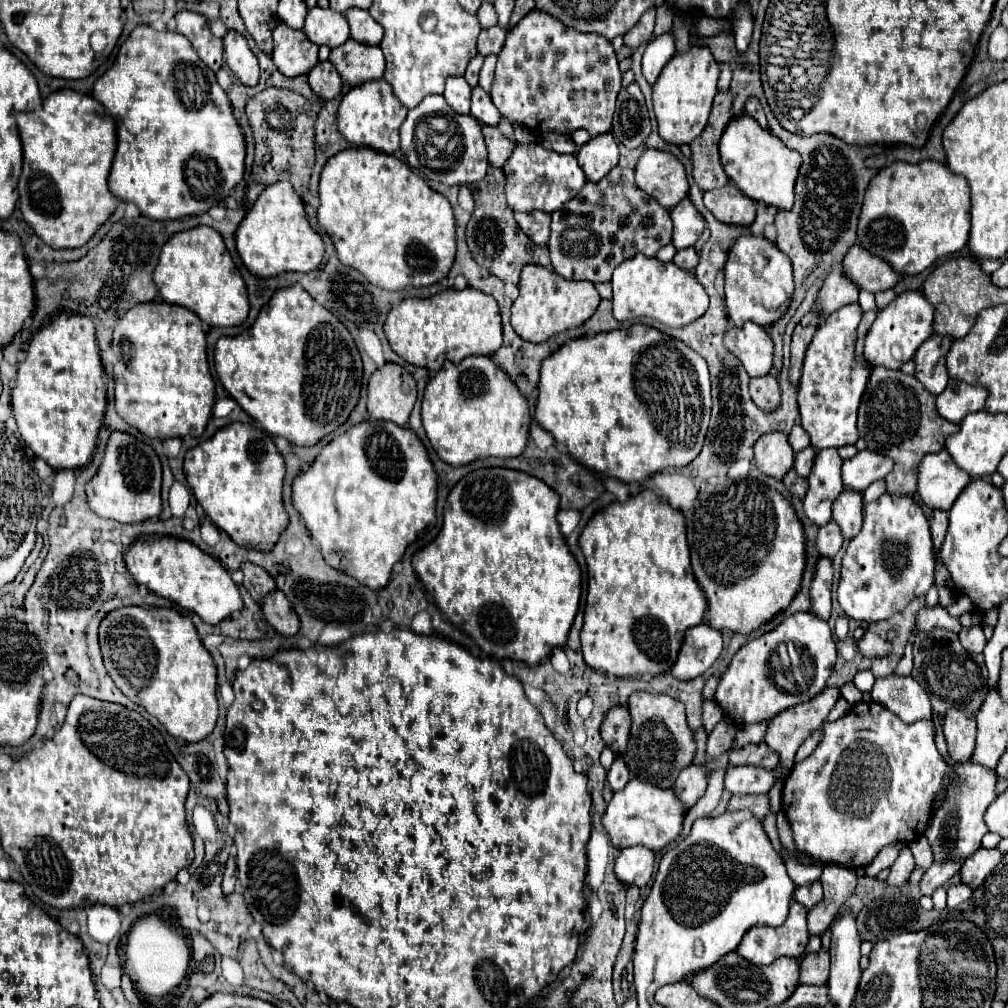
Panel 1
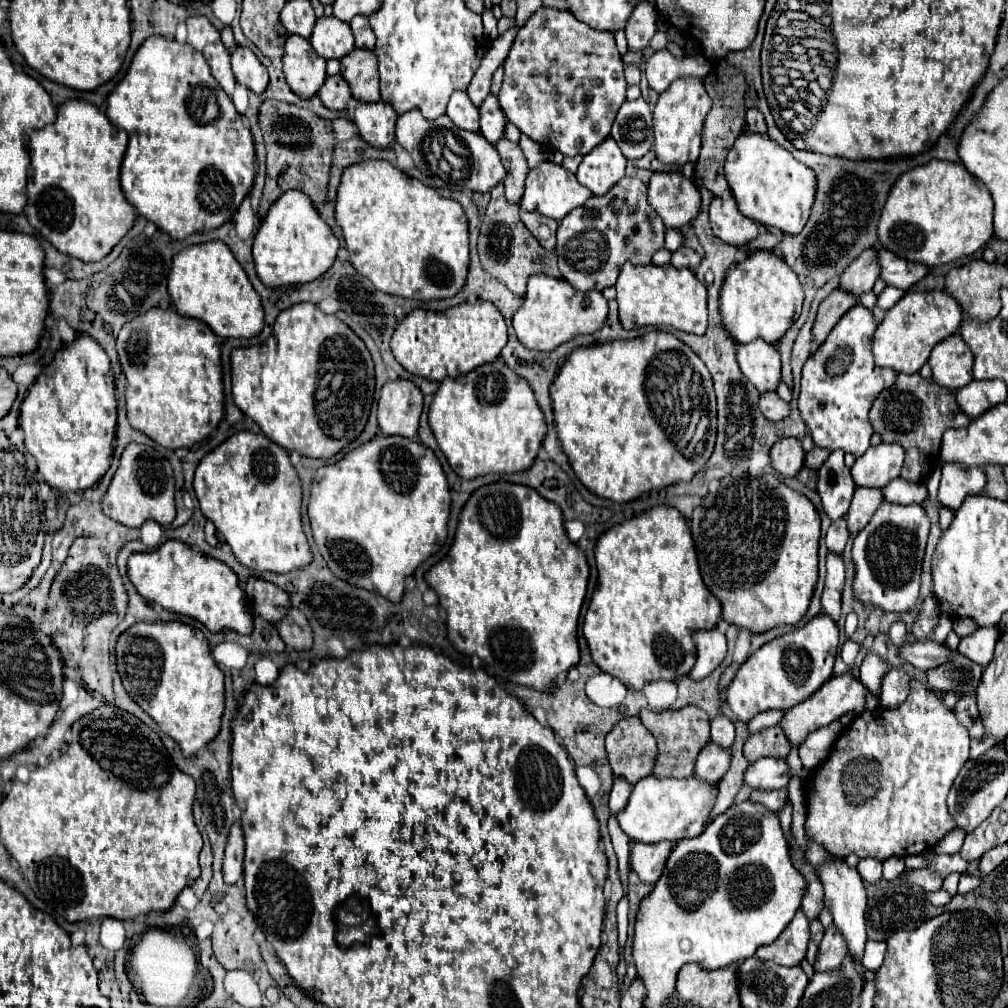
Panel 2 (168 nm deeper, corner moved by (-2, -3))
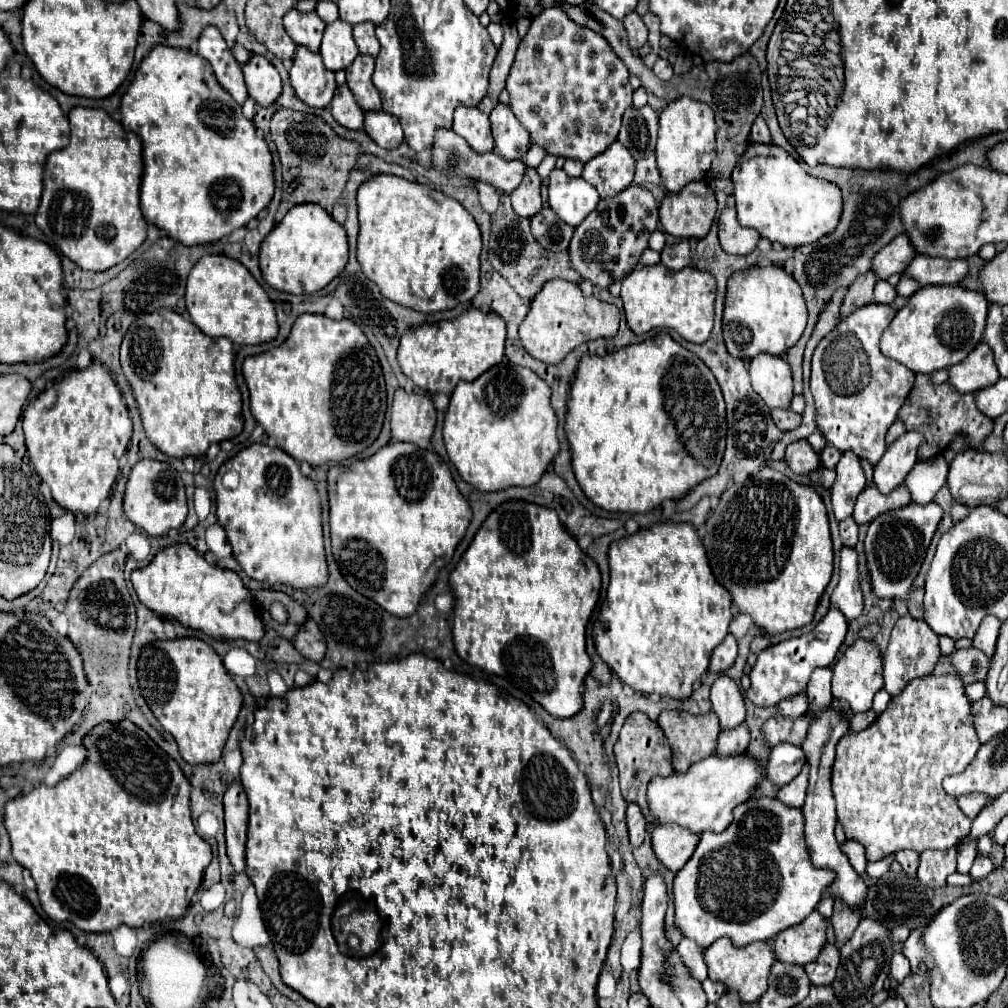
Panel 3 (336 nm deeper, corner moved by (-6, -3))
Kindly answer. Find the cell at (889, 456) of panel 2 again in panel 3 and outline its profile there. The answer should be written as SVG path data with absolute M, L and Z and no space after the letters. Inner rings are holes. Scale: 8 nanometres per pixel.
M905 432L891 446L887 446L885 454L873 468L873 484L879 488L879 492L887 494L905 480L907 472L917 462L919 444L919 432Z

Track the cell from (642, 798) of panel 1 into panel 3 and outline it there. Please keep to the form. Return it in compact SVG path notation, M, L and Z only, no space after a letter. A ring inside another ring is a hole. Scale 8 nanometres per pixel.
M741 754L739 758L717 758L709 756L699 764L693 764L687 772L671 774L667 778L655 776L647 788L647 804L649 814L655 818L657 824L677 824L693 834L701 832L723 832L727 824L731 824L731 812L737 804L747 800L753 788L761 782L763 768Z

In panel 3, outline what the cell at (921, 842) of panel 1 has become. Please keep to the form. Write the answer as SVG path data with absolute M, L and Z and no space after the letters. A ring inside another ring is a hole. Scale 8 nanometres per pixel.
M961 796L959 808L971 820L974 820L977 813L983 809L983 804L989 804L987 796Z

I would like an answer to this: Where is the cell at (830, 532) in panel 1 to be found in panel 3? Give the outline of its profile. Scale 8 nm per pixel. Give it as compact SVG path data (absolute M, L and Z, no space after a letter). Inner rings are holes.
M853 516L845 518L843 522L839 522L839 534L841 534L843 546L849 546L849 548L853 548L853 546L857 544L857 524L855 524Z

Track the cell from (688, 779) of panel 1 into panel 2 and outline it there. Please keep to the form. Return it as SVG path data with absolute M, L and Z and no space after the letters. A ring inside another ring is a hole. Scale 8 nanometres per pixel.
M709 742L699 752L699 758L695 764L695 776L699 776L705 782L709 780L719 782L725 776L729 764L731 764L731 750L719 748L715 742Z

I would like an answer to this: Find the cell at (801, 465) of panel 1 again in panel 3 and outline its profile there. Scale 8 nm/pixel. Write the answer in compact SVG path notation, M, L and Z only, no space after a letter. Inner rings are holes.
M825 446L821 452L819 452L819 460L821 460L821 466L823 468L835 468L835 464L839 462L839 456L841 452L833 446Z

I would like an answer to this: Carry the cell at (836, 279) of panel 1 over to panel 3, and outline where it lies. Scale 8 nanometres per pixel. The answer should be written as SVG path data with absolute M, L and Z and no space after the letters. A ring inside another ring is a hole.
M899 234L875 254L875 258L871 260L871 272L879 280L887 280L891 274L903 272L903 268L907 268L913 258L915 250L911 248L911 242L907 242L907 236Z

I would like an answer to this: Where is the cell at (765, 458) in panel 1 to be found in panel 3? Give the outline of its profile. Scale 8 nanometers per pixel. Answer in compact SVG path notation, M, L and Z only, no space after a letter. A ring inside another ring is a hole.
M807 440L791 442L785 450L785 462L795 474L809 474L811 470L819 468L817 452L809 446Z

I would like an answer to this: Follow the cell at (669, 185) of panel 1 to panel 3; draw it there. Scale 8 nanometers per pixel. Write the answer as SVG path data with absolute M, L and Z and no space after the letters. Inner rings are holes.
M703 180L689 182L679 192L667 192L659 204L665 232L679 238L703 238L717 212L715 192Z

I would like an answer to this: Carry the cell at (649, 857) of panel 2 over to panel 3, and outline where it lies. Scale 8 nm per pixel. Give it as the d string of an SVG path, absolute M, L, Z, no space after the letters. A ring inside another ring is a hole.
M661 824L651 830L651 846L657 860L671 872L683 868L683 864L691 858L699 836L679 828L677 824Z

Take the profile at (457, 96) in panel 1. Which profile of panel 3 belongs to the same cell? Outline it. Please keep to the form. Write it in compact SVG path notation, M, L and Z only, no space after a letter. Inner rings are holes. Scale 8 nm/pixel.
M459 104L455 108L455 120L453 130L463 136L475 152L487 152L493 150L493 136L489 130L489 116L483 114L475 106L463 106Z

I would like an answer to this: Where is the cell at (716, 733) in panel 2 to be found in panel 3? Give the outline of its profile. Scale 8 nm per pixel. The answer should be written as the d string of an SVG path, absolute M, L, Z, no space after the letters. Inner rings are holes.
M719 676L713 682L711 702L713 702L713 712L719 718L721 730L731 730L731 728L737 728L739 724L743 724L743 720L745 720L743 696L731 678Z

